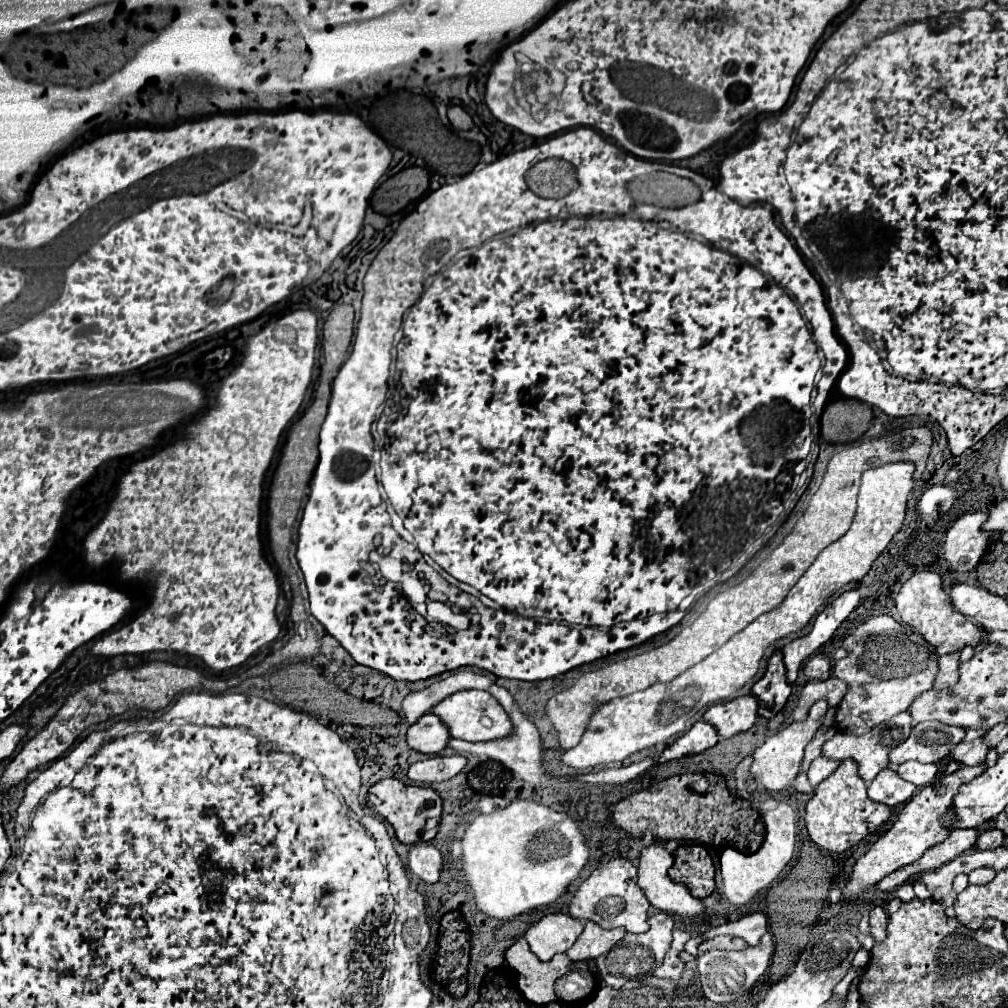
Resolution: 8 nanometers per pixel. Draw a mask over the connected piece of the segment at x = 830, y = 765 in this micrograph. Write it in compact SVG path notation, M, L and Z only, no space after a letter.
M818 756L812 764L810 764L810 770L808 770L808 782L816 788L824 778L828 778L836 768L838 768L838 760L832 760L832 758L826 758L826 756Z

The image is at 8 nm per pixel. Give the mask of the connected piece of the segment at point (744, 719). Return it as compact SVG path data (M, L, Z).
M752 694L720 702L704 712L704 720L710 722L722 738L732 738L746 732L758 718L758 702Z

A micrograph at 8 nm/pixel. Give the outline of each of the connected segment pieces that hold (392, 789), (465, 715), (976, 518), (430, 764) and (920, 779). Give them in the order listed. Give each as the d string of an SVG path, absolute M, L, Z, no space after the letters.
M386 778L386 780L376 782L370 788L370 792L376 794L378 800L380 800L380 804L374 806L374 812L380 814L382 818L386 818L392 824L396 838L402 844L424 842L424 840L430 840L436 834L436 830L426 830L426 820L428 818L436 818L436 820L440 818L442 800L430 786L412 786L412 784L404 784L404 782L396 780L396 778Z
M462 690L446 696L446 700L438 702L432 712L436 716L442 716L442 722L450 728L452 738L462 738L468 742L480 742L480 740L494 740L504 738L512 732L512 722L504 708L484 690Z
M970 512L958 518L946 532L944 558L952 572L970 572L980 562L988 548L988 540L992 538L992 532L980 532L980 524L984 520L984 512Z
M460 754L454 756L432 756L420 762L410 764L408 778L418 784L432 784L444 782L454 778L466 766L466 758Z
M908 760L908 762L900 764L900 766L896 768L896 772L898 772L904 780L916 784L918 788L924 788L926 784L930 784L930 782L934 780L938 768L936 768L936 764L922 764L922 762L916 762L916 760Z

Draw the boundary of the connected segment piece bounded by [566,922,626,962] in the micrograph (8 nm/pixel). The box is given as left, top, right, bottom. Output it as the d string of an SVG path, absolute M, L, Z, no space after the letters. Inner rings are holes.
M586 922L582 934L574 942L574 946L566 950L566 954L572 962L576 962L576 960L594 960L600 954L608 952L612 946L616 946L624 938L624 934L626 934L624 928L604 930L594 922Z

